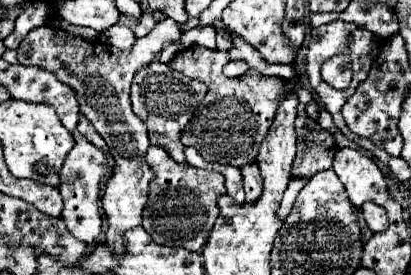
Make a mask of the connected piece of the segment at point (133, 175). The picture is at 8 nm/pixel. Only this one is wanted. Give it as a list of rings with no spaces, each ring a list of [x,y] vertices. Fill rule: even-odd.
[[[170,18],[160,20],[152,32],[144,38],[138,38],[130,50],[118,50],[102,42],[90,42],[78,36],[68,36],[68,32],[40,26],[30,30],[18,46],[18,64],[22,66],[40,66],[56,74],[56,78],[68,84],[80,104],[80,112],[92,122],[96,132],[112,146],[110,154],[114,158],[112,176],[106,182],[102,196],[102,210],[108,218],[106,242],[114,250],[116,258],[124,256],[124,232],[142,224],[142,210],[148,200],[148,184],[152,180],[152,170],[144,160],[148,150],[148,132],[144,122],[134,116],[130,108],[130,84],[134,74],[150,64],[162,50],[164,44],[180,40],[182,32],[178,24]]]

